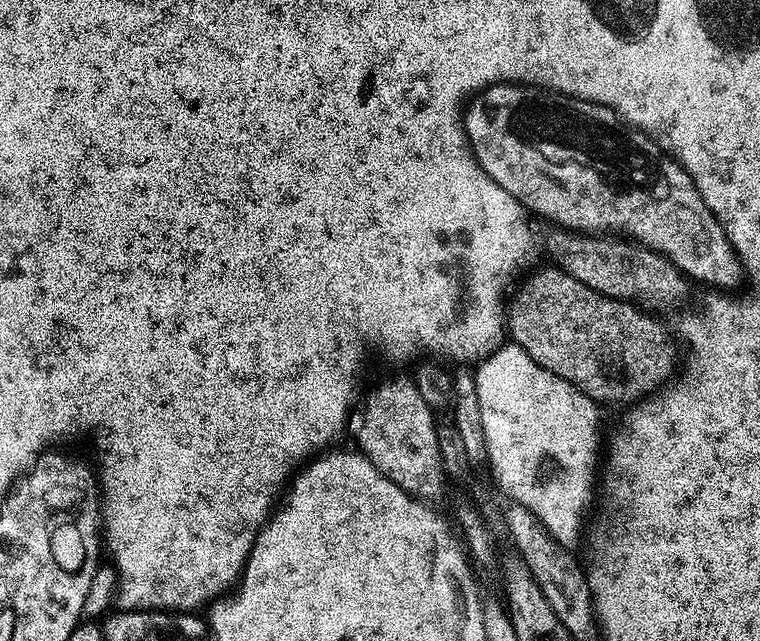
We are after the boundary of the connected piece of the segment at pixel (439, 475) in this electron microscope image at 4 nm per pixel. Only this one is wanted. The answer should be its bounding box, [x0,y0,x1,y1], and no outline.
[356,380,446,502]

